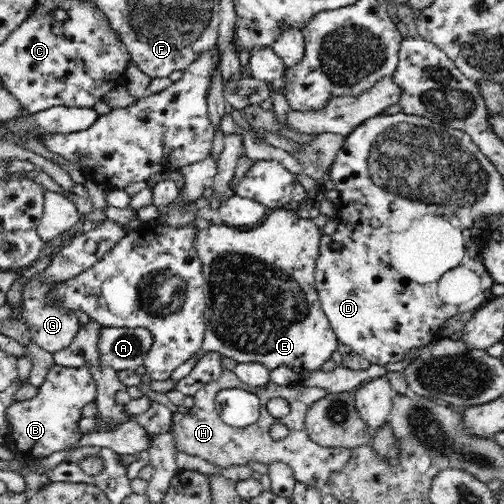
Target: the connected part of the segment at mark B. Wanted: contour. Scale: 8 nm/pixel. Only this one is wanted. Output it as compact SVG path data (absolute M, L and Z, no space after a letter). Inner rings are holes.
M55 364L38 389L35 397L13 401L7 408L10 424L3 446L13 449L24 460L44 458L77 444L83 434L77 427L78 420L82 418L82 408L97 397L97 385L92 371L86 366L70 368Z

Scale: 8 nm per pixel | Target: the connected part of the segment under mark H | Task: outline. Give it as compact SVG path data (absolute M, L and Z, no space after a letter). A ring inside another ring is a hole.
M223 369L221 378L210 384L206 384L194 394L194 406L180 415L180 419L173 423L171 427L174 433L174 441L176 448L180 452L192 454L192 456L200 456L216 466L228 468L228 466L244 466L250 462L259 462L260 464L268 464L272 462L283 462L289 464L293 468L293 475L297 481L306 483L311 487L326 490L327 482L332 473L342 470L351 458L353 450L350 447L324 447L312 442L308 431L305 427L305 416L309 406L324 398L327 394L322 388L304 387L302 383L291 386L280 386L270 382L266 386L250 386L250 392L255 394L260 405L260 416L254 424L245 426L244 428L236 428L226 424L218 414L215 405L215 398L218 392L230 389L232 386L249 386L235 376L234 371ZM276 396L281 396L288 401L291 406L290 412L282 419L274 418L266 409L266 403ZM272 424L284 424L289 428L289 434L285 439L274 441L270 437L270 426Z

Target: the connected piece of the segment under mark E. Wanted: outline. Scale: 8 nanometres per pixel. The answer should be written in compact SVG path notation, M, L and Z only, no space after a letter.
M292 206L271 210L252 228L237 228L215 221L208 228L196 230L193 249L201 262L210 300L204 340L196 354L176 367L170 380L178 382L188 376L193 362L208 353L220 353L238 363L260 362L270 370L285 369L300 374L316 371L330 360L339 338L322 310L315 285L315 266L323 235L313 219L301 218Z

